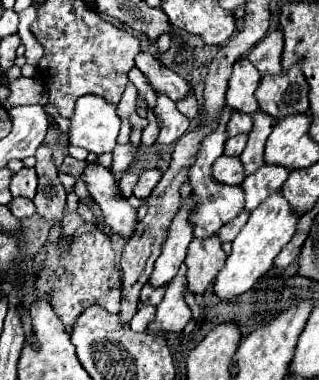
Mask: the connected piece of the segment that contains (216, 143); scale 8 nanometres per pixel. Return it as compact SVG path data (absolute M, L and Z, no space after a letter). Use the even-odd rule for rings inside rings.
M225 106L223 114L221 114L219 128L201 142L201 152L197 156L197 162L193 164L191 174L189 174L193 192L197 192L197 196L199 196L199 204L197 204L197 208L195 208L193 216L191 216L191 222L195 224L195 236L199 236L199 238L215 234L225 222L233 220L237 214L241 214L241 210L245 210L245 192L241 190L241 186L225 186L225 184L219 184L217 180L213 180L213 176L211 176L215 154L223 154L223 144L227 140L225 124L229 120L229 114L231 114L231 110Z

